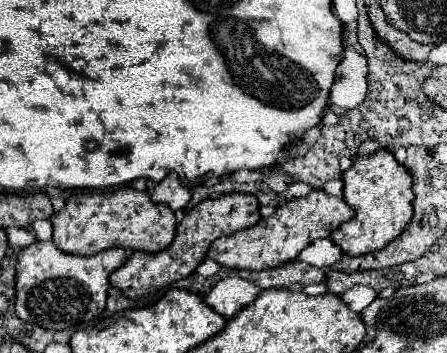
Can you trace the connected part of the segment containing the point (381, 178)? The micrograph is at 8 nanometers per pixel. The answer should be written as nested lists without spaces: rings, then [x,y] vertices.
[[[380,149],[370,157],[356,157],[352,167],[344,171],[342,179],[344,201],[356,211],[356,217],[340,225],[340,229],[334,229],[330,239],[346,255],[366,255],[372,251],[380,251],[390,241],[394,241],[412,219],[412,173],[402,167],[390,151]]]

